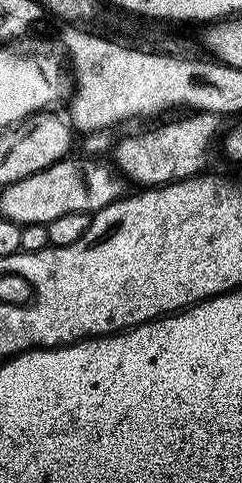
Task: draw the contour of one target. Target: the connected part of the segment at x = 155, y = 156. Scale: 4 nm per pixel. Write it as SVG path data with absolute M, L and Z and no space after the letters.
M192 112L184 117L188 118L168 122L165 126L146 131L145 134L134 134L121 142L119 139L113 145L110 151L111 161L129 183L137 182L137 187L140 188L166 186L170 182L197 177L205 169L204 153L207 152L208 141L212 138L212 130L208 127L209 115Z

